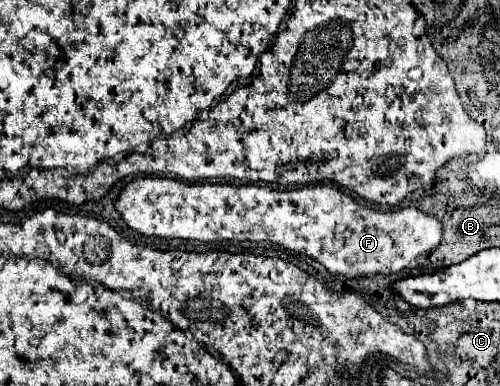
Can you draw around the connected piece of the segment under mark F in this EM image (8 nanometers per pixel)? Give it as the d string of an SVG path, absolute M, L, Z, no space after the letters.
M141 176L125 184L115 200L115 210L121 218L139 234L183 238L183 240L253 240L273 242L287 250L307 254L321 262L331 274L343 274L347 278L373 276L373 274L397 274L409 268L419 256L437 248L443 236L441 222L433 214L425 214L419 208L391 208L373 210L355 202L349 194L341 192L333 184L315 184L293 190L271 190L269 186L229 186L229 184L189 184L175 178Z

